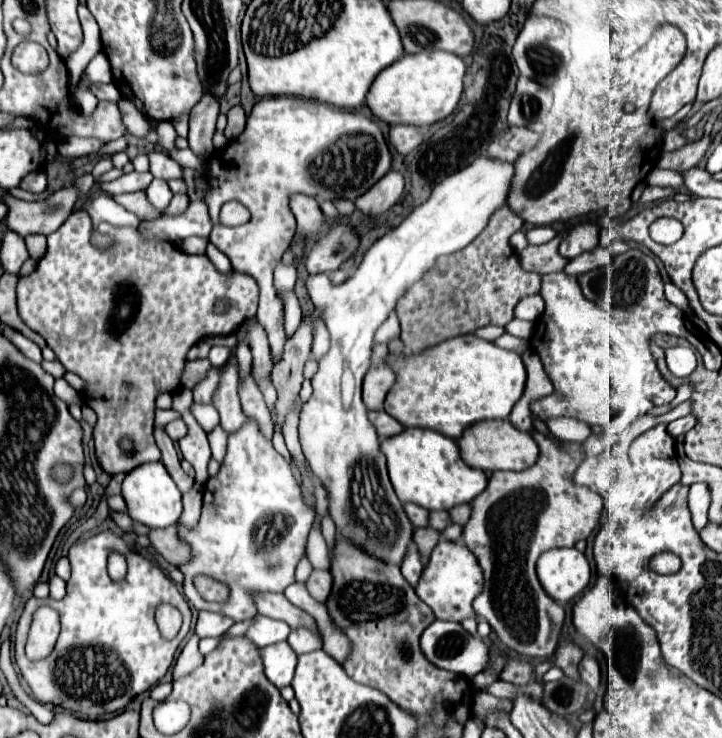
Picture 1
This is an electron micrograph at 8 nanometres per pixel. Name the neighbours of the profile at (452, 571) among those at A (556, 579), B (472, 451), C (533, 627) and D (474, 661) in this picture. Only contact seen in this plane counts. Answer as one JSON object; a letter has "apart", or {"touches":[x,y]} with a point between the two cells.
{"A":"apart","B":"apart","C":{"touches":[482,574]},"D":{"touches":[448,620]}}

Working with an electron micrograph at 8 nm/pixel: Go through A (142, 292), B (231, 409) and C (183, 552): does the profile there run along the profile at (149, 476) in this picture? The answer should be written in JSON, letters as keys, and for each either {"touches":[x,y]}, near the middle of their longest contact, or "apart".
{"A":{"touches":[142,463]},"B":"apart","C":{"touches":[164,527]}}

